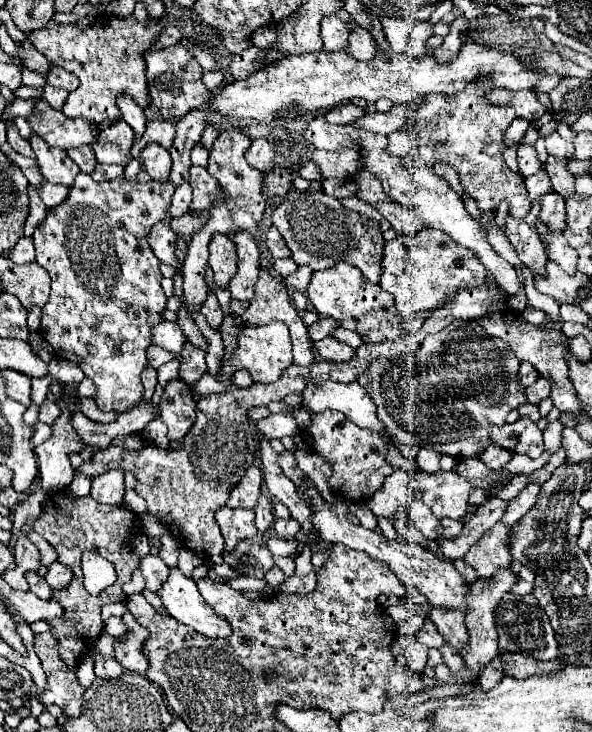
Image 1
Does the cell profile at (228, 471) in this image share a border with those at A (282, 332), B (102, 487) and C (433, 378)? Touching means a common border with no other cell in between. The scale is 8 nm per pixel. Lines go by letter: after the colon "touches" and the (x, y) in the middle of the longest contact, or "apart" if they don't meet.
A: touches (276, 379)
B: touches (109, 469)
C: touches (376, 359)

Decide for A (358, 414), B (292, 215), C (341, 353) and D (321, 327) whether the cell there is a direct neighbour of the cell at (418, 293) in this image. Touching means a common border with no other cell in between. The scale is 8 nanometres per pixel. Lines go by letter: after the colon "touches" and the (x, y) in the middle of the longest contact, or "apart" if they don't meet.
A: apart
B: touches (381, 262)
C: apart
D: apart

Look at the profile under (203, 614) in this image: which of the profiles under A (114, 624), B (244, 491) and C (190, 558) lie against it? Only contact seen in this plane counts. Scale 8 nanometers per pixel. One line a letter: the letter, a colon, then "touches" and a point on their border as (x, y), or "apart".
A: apart
B: apart
C: touches (183, 573)

